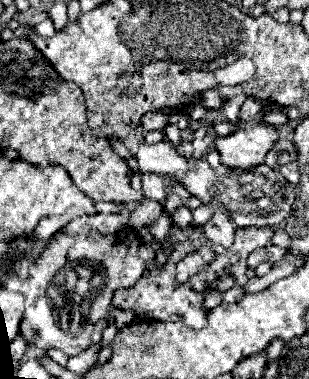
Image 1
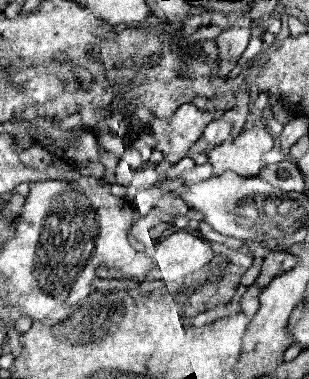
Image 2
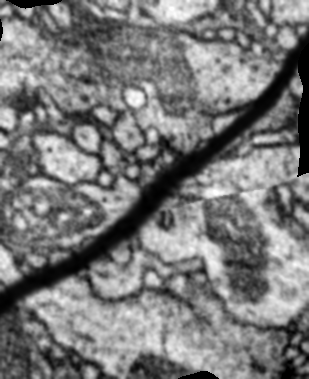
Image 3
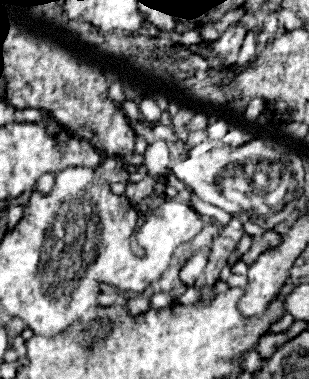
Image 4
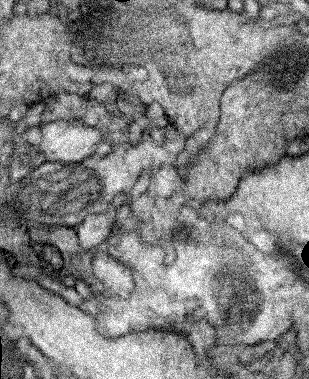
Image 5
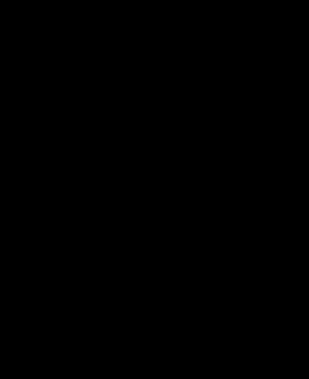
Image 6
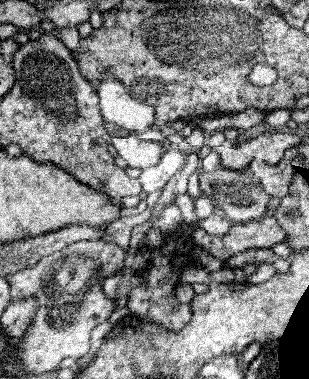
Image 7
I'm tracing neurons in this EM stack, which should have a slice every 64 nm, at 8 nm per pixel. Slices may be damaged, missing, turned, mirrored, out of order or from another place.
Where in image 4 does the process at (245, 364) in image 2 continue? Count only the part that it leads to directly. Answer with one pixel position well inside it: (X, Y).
(270, 273)

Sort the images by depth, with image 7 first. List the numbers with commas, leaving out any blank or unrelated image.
7, 1, 5, 3, 4, 2

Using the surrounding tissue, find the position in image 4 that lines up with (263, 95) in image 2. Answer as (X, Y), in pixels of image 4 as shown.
(256, 100)

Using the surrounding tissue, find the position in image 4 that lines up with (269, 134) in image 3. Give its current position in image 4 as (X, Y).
(24, 113)

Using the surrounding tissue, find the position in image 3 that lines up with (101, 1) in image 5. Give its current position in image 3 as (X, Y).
(98, 12)

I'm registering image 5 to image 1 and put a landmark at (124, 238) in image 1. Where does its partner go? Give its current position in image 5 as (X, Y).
(190, 242)

